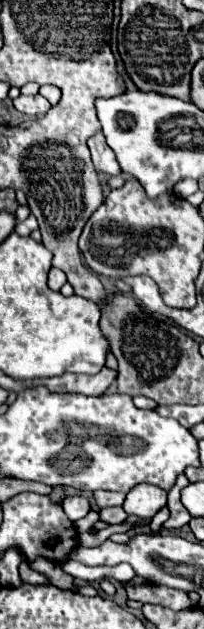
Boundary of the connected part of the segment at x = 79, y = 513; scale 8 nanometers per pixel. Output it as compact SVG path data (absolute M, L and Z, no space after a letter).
M80 495L78 497L66 497L62 501L62 507L64 507L64 511L66 511L66 515L68 515L70 521L78 521L78 519L86 517L88 511L92 509L90 501L86 497L80 497Z

